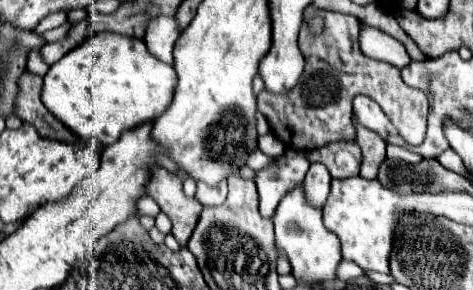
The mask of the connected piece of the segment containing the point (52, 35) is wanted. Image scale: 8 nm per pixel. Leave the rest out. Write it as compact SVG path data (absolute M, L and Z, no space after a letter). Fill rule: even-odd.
M65 22L65 24L59 26L59 28L47 30L47 34L45 34L43 38L45 38L45 42L57 42L57 40L63 40L63 36L69 32L69 28L71 28L71 22Z

